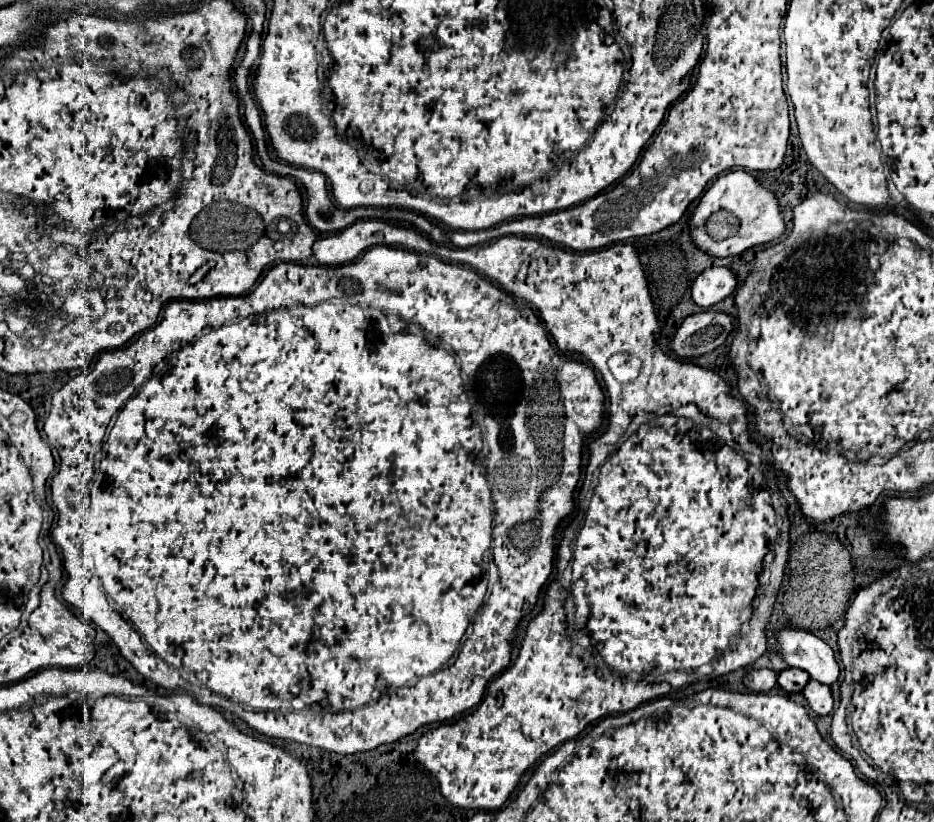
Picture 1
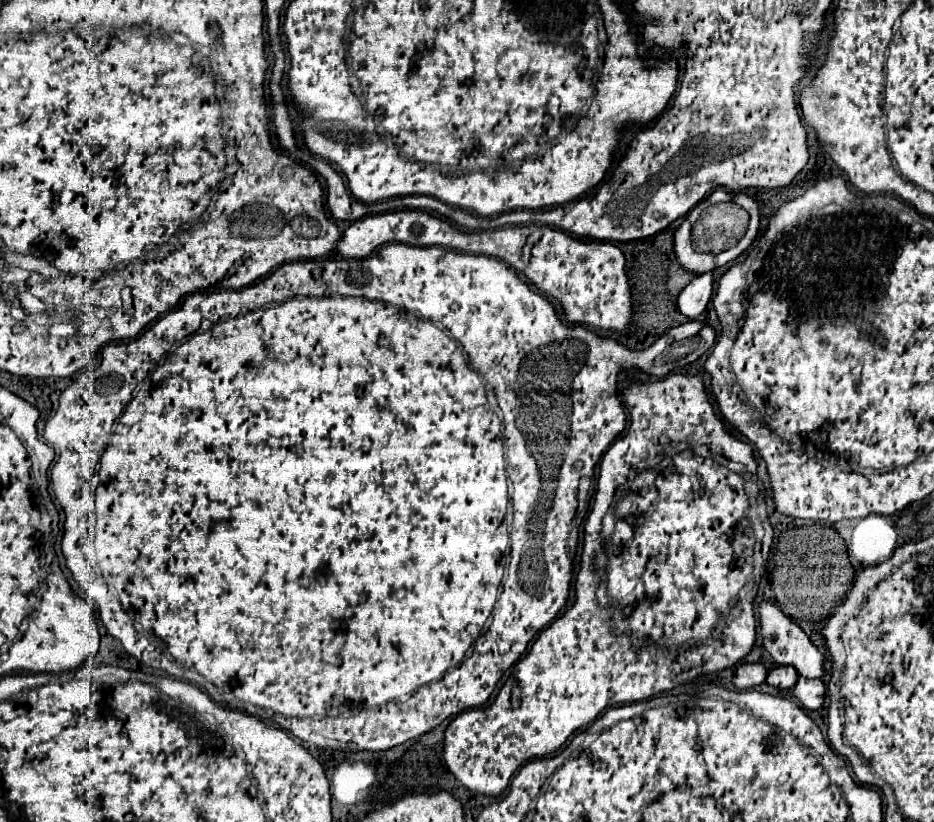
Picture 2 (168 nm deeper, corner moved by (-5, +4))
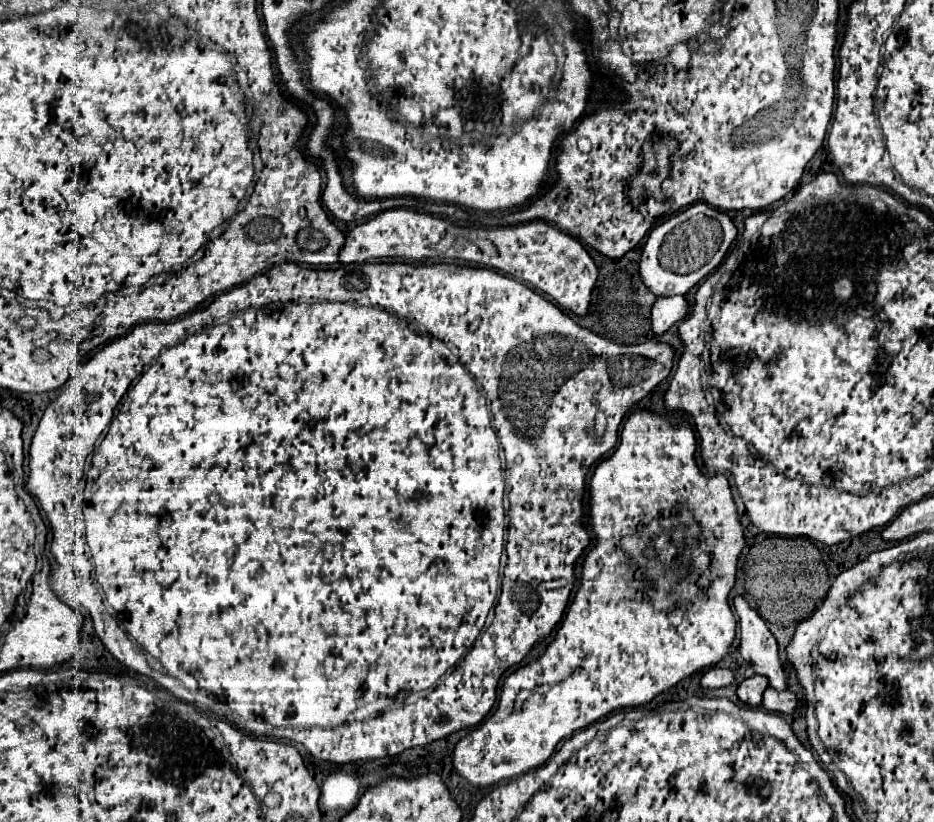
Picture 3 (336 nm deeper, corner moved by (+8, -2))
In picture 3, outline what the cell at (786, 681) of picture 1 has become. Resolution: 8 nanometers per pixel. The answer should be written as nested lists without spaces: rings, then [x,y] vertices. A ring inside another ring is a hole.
[[[750,676],[748,680],[744,680],[740,686],[738,686],[738,690],[736,690],[736,694],[738,694],[738,698],[740,698],[740,702],[744,702],[744,704],[748,704],[748,706],[760,706],[760,702],[762,702],[762,694],[764,694],[764,690],[768,688],[768,680],[764,678],[764,676]]]

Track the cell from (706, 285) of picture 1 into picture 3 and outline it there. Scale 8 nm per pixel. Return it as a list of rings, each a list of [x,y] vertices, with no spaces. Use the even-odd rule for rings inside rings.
[[[668,296],[668,298],[658,298],[656,304],[652,306],[652,332],[662,334],[666,332],[674,322],[682,320],[688,312],[688,304],[684,296]]]

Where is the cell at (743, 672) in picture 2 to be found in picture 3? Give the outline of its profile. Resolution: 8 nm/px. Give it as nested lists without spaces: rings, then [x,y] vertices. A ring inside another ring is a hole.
[[[710,668],[700,678],[702,688],[724,688],[732,682],[734,682],[734,674],[728,668]]]

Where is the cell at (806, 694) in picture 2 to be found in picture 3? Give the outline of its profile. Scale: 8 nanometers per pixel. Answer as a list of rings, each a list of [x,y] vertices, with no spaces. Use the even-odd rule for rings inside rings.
[[[768,688],[764,692],[764,698],[762,698],[762,708],[764,710],[778,712],[778,714],[792,714],[796,706],[798,706],[798,700],[790,690],[778,692],[774,688]]]

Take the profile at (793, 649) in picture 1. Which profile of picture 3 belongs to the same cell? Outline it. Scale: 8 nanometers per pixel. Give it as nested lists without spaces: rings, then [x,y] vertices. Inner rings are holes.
[[[742,596],[734,598],[734,610],[738,614],[740,626],[740,656],[754,668],[756,674],[768,678],[770,688],[786,690],[788,672],[778,660],[778,644],[766,622],[758,616],[756,610],[748,606]]]

